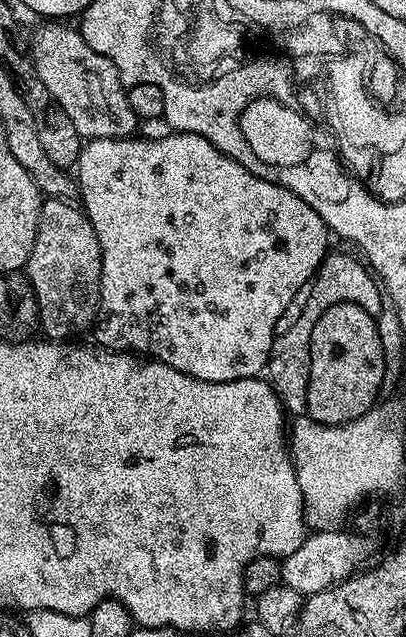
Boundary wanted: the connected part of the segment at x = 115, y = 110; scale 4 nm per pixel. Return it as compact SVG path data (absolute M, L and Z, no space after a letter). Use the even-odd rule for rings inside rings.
M61 22L44 24L47 24L44 28L34 29L29 59L35 76L45 82L45 90L49 90L57 106L69 114L73 130L77 130L84 141L128 135L129 112L125 107L124 93L115 92L117 73L114 64L92 50L83 41L82 32L74 27L65 28Z

